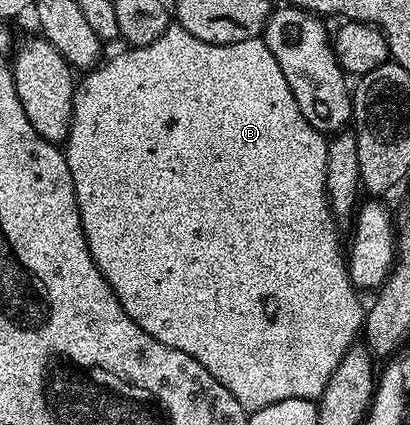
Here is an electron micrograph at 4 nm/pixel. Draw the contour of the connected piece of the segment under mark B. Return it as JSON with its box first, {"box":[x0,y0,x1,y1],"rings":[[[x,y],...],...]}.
{"box":[63,25,366,409],"rings":[[[179,25],[168,26],[166,33],[162,33],[162,37],[158,37],[158,41],[154,41],[154,45],[124,49],[121,55],[107,59],[105,58],[99,65],[91,68],[85,74],[88,76],[76,83],[76,92],[72,98],[72,127],[68,130],[66,146],[63,148],[66,161],[70,165],[70,177],[74,177],[74,189],[76,190],[82,229],[90,253],[96,262],[96,268],[103,273],[108,284],[114,289],[122,309],[126,309],[126,313],[138,326],[146,329],[146,333],[150,333],[158,341],[162,341],[162,345],[182,349],[182,353],[190,353],[190,357],[194,357],[194,361],[206,365],[206,369],[210,369],[210,373],[214,373],[217,381],[226,385],[226,389],[230,389],[230,393],[234,393],[234,397],[246,409],[274,405],[274,401],[286,401],[287,399],[319,400],[320,394],[326,389],[326,385],[334,373],[334,369],[338,369],[342,357],[357,340],[364,325],[366,307],[365,304],[360,304],[361,292],[353,285],[352,278],[348,276],[346,255],[342,247],[340,251],[340,235],[336,232],[338,220],[332,214],[328,204],[328,190],[326,189],[328,139],[321,132],[316,131],[314,125],[310,125],[310,121],[306,121],[306,117],[302,117],[302,109],[298,109],[298,101],[294,101],[294,93],[290,93],[290,85],[286,85],[286,77],[282,74],[282,65],[278,65],[274,53],[270,53],[263,38],[257,37],[237,43],[207,43],[206,41],[198,41],[198,37],[190,37],[190,33],[186,33],[186,29],[182,29]]]}

